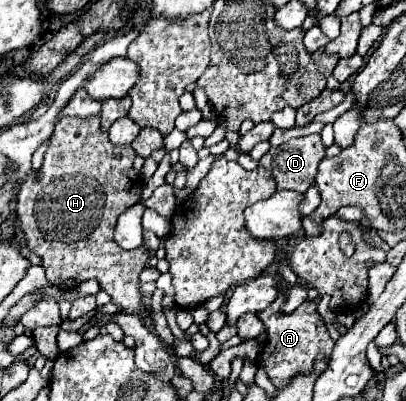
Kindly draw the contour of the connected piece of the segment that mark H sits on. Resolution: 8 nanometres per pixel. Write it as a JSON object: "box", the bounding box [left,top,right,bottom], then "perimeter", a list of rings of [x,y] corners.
{"box":[16,117,152,323],"perimeter":[[[62,117],[56,123],[56,129],[50,137],[48,151],[44,155],[44,163],[36,175],[26,177],[16,197],[16,213],[18,225],[24,233],[24,241],[30,251],[34,251],[46,269],[46,279],[50,283],[64,281],[86,281],[96,279],[100,287],[112,297],[112,303],[122,309],[122,313],[136,315],[152,323],[150,311],[142,305],[140,281],[138,275],[146,267],[148,249],[140,245],[138,249],[126,251],[114,241],[114,227],[120,213],[140,201],[142,197],[142,177],[134,171],[134,149],[132,147],[116,147],[110,143],[106,131],[100,129],[100,117],[94,119],[78,119],[78,117]]]}

